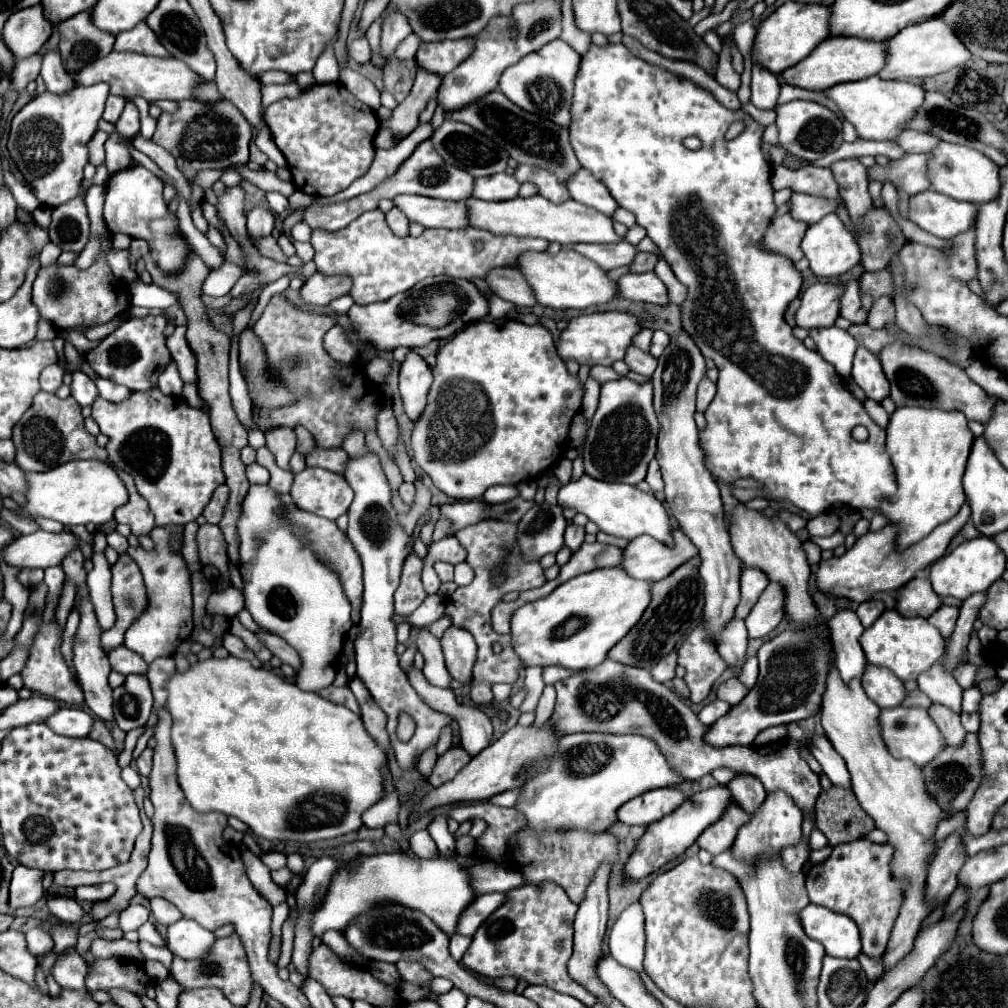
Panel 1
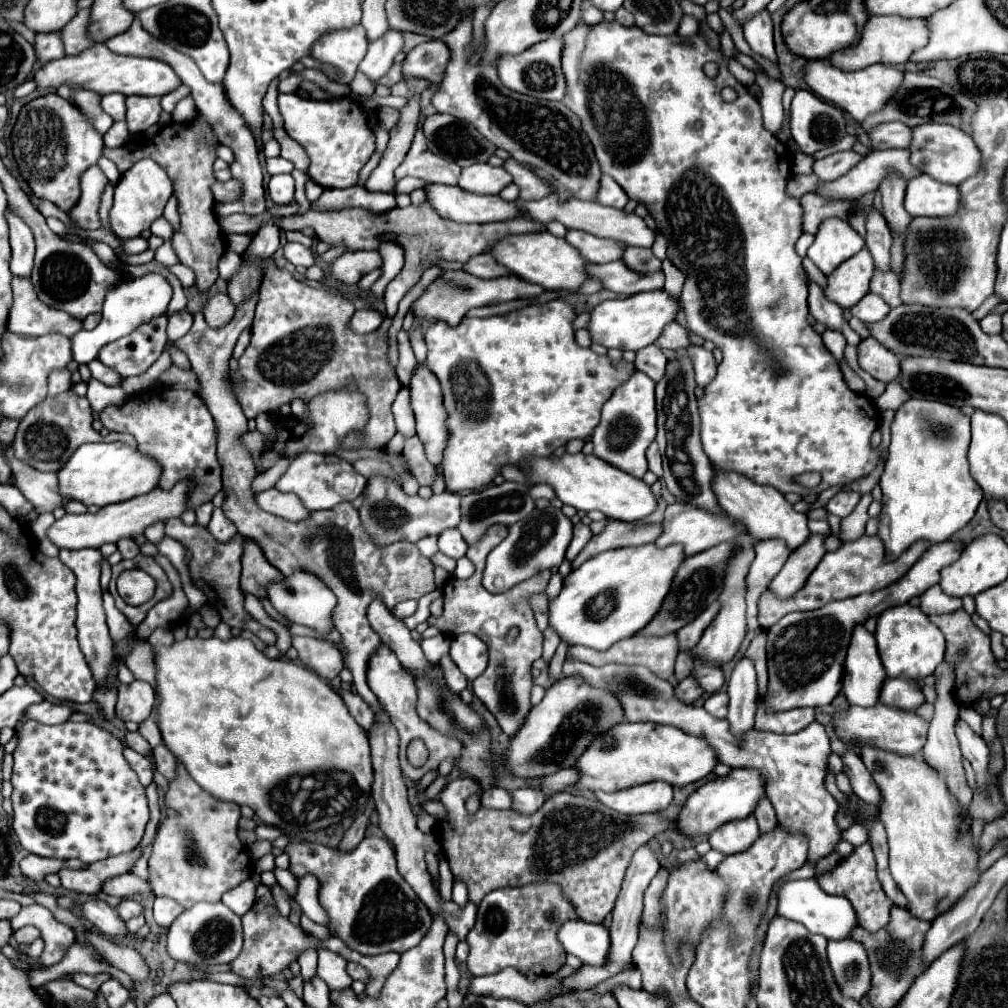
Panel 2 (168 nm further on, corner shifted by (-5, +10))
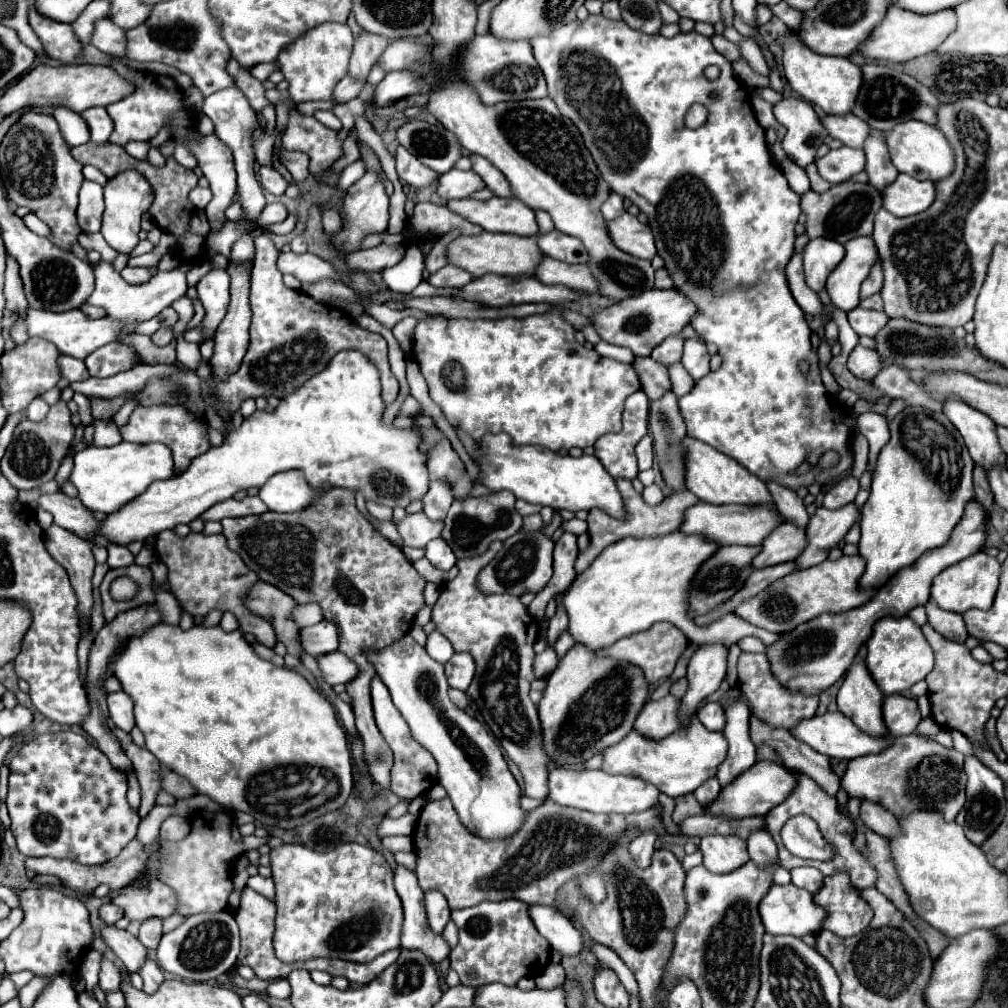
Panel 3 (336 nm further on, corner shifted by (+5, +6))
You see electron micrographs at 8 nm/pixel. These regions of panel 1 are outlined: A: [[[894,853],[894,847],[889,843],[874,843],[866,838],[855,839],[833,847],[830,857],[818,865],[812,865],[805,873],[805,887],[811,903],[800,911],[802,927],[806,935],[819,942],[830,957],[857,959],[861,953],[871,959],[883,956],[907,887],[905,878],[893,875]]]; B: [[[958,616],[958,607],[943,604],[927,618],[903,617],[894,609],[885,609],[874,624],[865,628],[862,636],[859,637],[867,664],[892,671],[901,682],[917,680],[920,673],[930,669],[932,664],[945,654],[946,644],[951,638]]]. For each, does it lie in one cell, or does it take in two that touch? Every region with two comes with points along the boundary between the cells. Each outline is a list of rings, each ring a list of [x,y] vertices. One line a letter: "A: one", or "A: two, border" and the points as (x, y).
A: two, border (811, 902), (821, 904), (836, 912), (847, 914), (857, 926), (862, 952)
B: two, border (927, 618), (937, 630), (947, 641)

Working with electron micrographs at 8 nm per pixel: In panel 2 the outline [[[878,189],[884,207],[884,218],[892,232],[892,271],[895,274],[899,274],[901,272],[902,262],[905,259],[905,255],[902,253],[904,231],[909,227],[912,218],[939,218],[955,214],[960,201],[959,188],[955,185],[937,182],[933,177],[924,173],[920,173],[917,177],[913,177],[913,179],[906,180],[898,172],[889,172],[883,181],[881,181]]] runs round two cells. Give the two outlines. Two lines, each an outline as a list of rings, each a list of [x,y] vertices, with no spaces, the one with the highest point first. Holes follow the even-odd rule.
[[[889,172],[878,187],[884,207],[884,218],[892,232],[892,271],[895,274],[901,272],[902,262],[905,259],[902,253],[904,231],[912,220],[911,215],[904,209],[907,182],[908,180],[898,172]]]
[[[920,173],[907,182],[904,209],[911,218],[948,217],[957,212],[959,201],[958,186],[937,182]]]

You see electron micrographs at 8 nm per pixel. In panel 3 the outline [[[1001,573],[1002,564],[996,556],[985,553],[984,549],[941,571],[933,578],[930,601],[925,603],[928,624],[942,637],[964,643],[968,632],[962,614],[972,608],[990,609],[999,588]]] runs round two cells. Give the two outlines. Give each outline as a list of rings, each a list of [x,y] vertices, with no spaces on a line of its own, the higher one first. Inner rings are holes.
[[[982,549],[936,575],[930,590],[930,600],[944,611],[958,614],[963,614],[972,608],[990,609],[999,588],[1001,573],[1002,564],[999,563],[997,557],[988,555]]]
[[[933,600],[925,603],[927,622],[942,637],[959,643],[964,643],[968,635],[962,614],[944,611]]]

